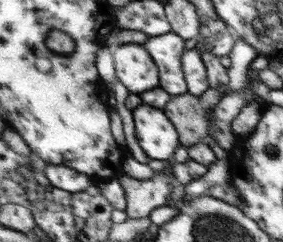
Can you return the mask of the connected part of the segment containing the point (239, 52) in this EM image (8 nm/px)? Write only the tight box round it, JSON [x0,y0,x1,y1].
[227,26,256,92]

